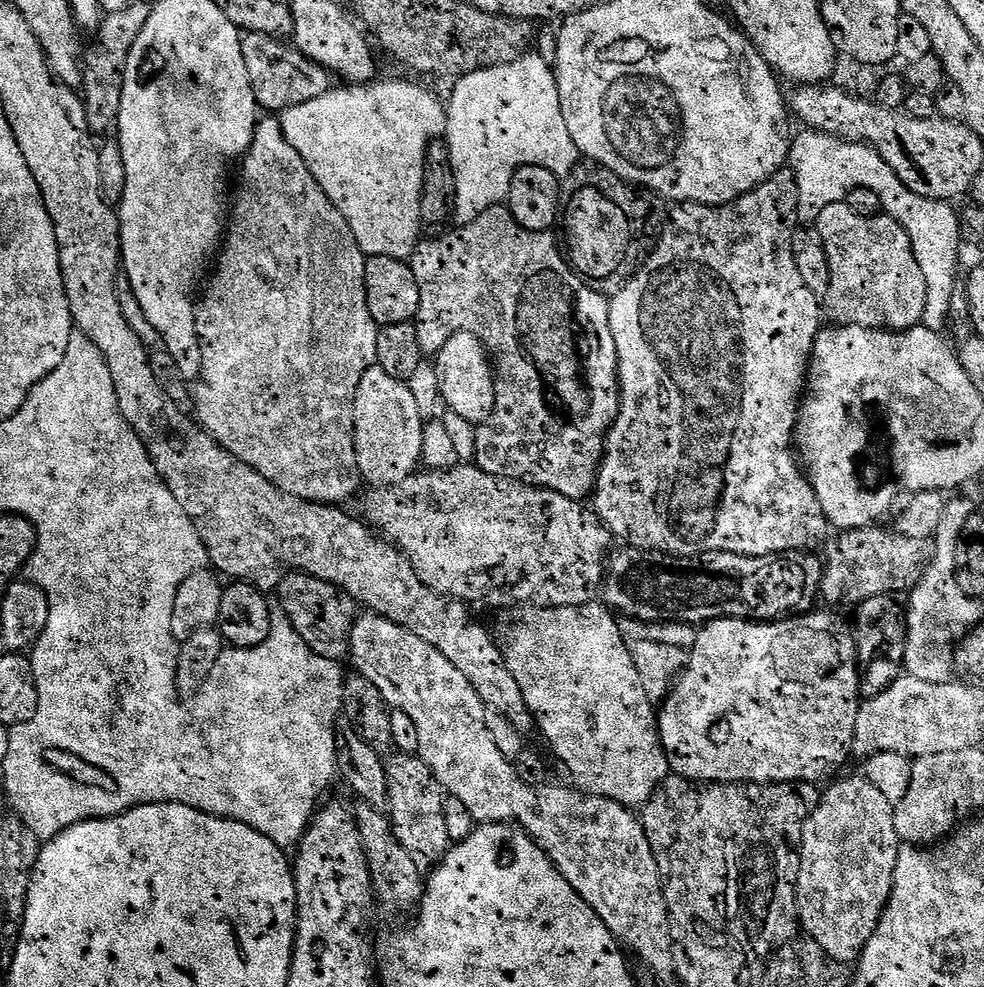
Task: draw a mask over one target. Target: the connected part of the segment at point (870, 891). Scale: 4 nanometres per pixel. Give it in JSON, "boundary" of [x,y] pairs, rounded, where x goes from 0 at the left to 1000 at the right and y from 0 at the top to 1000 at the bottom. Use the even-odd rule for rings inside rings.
{"boundary":[[[874,784],[853,790],[836,799],[833,815],[817,830],[811,848],[811,878],[807,883],[807,897],[812,939],[820,948],[827,950],[839,968],[862,979],[873,974],[880,954],[895,939],[894,927],[898,919],[903,919],[909,905],[907,895],[913,892],[911,870],[916,870],[917,853],[909,841],[911,820],[889,796],[884,796],[884,792]]]}

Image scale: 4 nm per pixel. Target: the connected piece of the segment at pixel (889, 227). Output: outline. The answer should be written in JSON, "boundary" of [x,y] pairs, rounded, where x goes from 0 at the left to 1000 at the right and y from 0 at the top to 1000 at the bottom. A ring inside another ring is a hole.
{"boundary":[[[865,206],[845,207],[839,209],[839,213],[835,213],[835,217],[827,224],[828,234],[833,236],[835,245],[839,249],[839,261],[843,265],[843,290],[839,293],[839,299],[835,304],[835,312],[847,329],[872,330],[873,332],[892,332],[895,334],[905,334],[908,336],[920,336],[923,332],[930,332],[939,323],[939,315],[941,314],[941,282],[937,282],[937,272],[933,270],[933,265],[929,261],[929,253],[925,249],[925,241],[921,237],[921,233],[911,224],[910,219],[901,217],[893,217],[894,219],[877,219],[874,215],[869,215],[865,211]]]}

